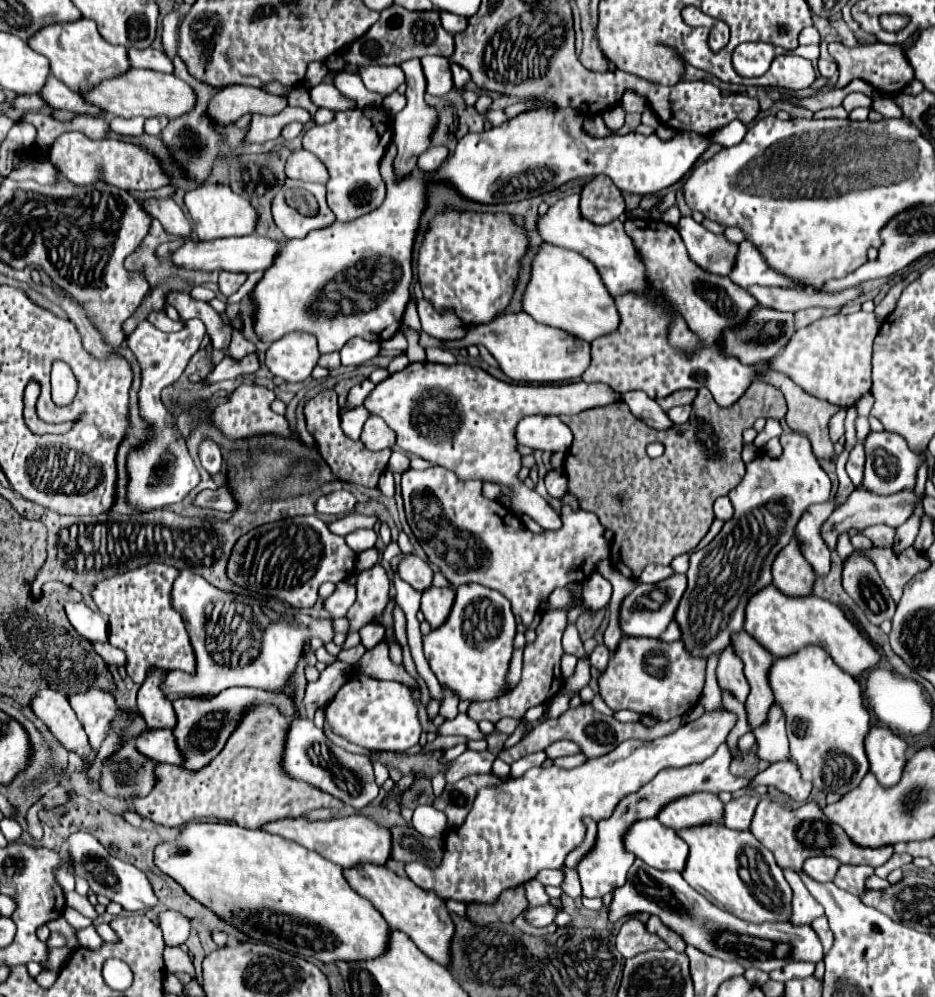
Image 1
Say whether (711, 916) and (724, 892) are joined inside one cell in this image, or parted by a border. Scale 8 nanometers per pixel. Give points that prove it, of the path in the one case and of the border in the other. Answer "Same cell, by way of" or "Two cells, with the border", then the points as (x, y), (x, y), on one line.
Two cells, with the border (686, 881), (713, 905), (720, 907), (723, 911), (732, 913), (735, 917), (754, 922)

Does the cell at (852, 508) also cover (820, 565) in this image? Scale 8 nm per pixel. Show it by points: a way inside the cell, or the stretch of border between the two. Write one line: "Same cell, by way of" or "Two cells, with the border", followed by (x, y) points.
Two cells, with the border (832, 552), (825, 539), (823, 539), (822, 526), (837, 507)

